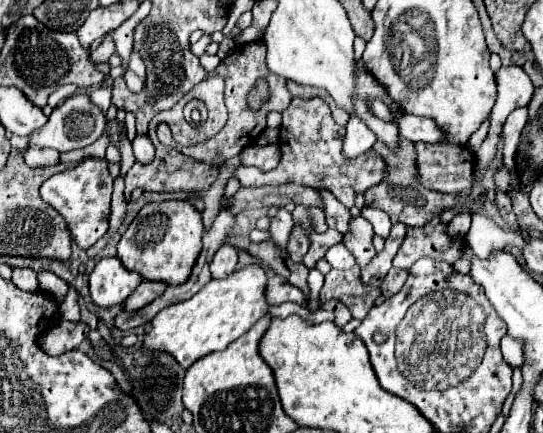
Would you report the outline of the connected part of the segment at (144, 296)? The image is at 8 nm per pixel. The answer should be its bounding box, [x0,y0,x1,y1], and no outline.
[125,281,167,311]

